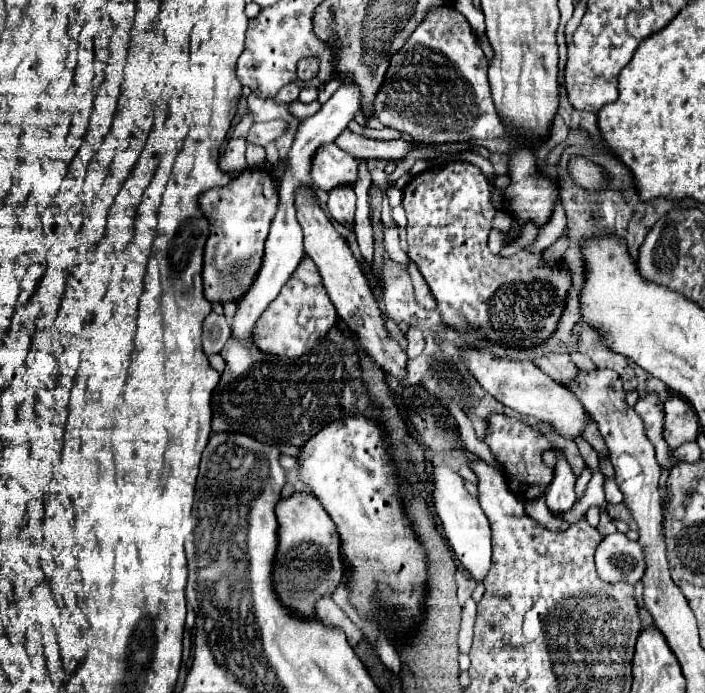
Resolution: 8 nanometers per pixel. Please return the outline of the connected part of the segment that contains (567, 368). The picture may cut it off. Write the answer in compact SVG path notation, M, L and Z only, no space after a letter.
M559 353L545 355L545 357L537 359L535 365L537 365L539 369L543 369L543 373L547 373L549 377L553 377L555 381L559 381L559 383L563 383L563 385L575 381L577 375L579 375L577 365L575 365L567 355L559 355Z

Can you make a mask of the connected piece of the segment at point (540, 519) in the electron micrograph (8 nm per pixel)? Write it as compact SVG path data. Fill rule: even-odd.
M544 495L532 502L525 501L524 508L527 515L531 516L531 518L551 531L563 532L570 526L569 523L552 516L551 512L546 507Z

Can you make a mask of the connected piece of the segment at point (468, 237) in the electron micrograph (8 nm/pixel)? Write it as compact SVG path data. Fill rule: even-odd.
M449 163L445 167L435 165L415 175L403 189L403 207L407 211L407 245L409 257L417 263L425 277L441 313L443 325L469 333L479 331L491 343L509 347L513 343L527 343L527 349L535 349L545 343L557 329L565 309L567 291L571 287L571 273L565 259L557 259L553 265L545 261L545 251L519 251L513 257L491 255L487 251L487 237L493 229L493 219L499 209L491 197L493 185L485 179L479 167L471 163Z

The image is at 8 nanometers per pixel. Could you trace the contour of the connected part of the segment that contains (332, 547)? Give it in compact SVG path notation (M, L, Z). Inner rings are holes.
M297 491L287 499L279 501L279 507L275 509L279 519L279 555L275 563L275 591L283 595L283 603L287 607L293 607L297 615L315 615L315 601L321 595L333 593L335 585L345 575L345 561L341 557L341 537L331 521L329 513L321 505L321 501L305 491Z

